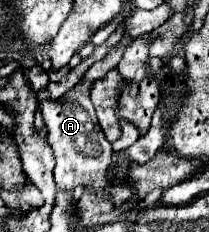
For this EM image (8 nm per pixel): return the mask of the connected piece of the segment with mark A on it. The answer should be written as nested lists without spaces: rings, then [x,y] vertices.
[[[83,76],[79,84],[75,84],[65,96],[63,104],[53,102],[47,90],[37,94],[39,108],[47,128],[47,140],[55,152],[55,184],[59,190],[73,190],[75,186],[91,186],[95,190],[105,188],[105,172],[111,166],[111,142],[105,138],[103,130],[99,128],[89,90],[91,90],[91,76]]]

